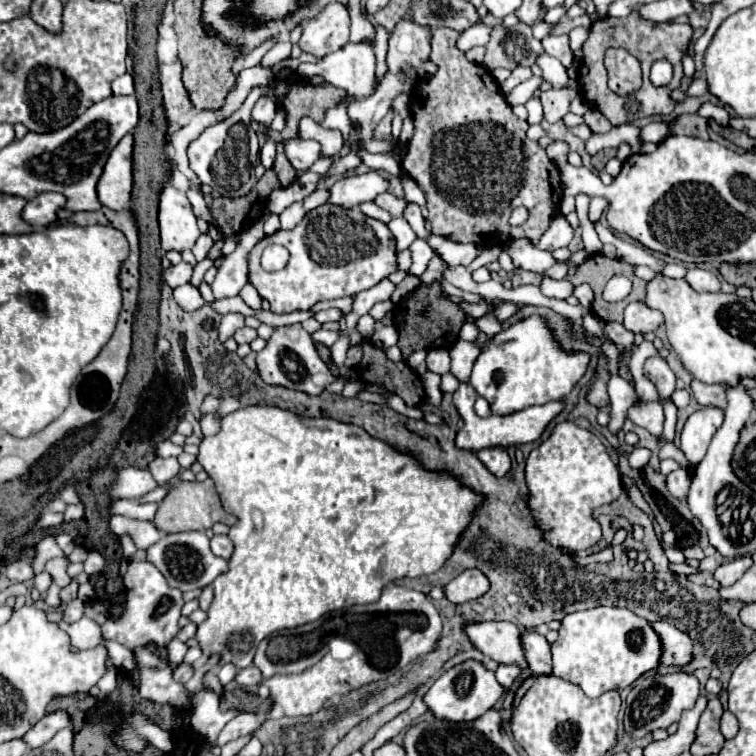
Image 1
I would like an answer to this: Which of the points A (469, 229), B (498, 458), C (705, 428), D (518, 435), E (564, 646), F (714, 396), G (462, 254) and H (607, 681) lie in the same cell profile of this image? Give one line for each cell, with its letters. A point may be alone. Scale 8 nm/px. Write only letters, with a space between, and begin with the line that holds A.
A
B
C
D
E H
F
G

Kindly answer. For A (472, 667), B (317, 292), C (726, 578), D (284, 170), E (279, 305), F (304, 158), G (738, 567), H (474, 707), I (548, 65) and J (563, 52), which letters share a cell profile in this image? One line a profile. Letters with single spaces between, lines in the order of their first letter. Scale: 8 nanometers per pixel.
A H
B E
C G
D
F
I
J

